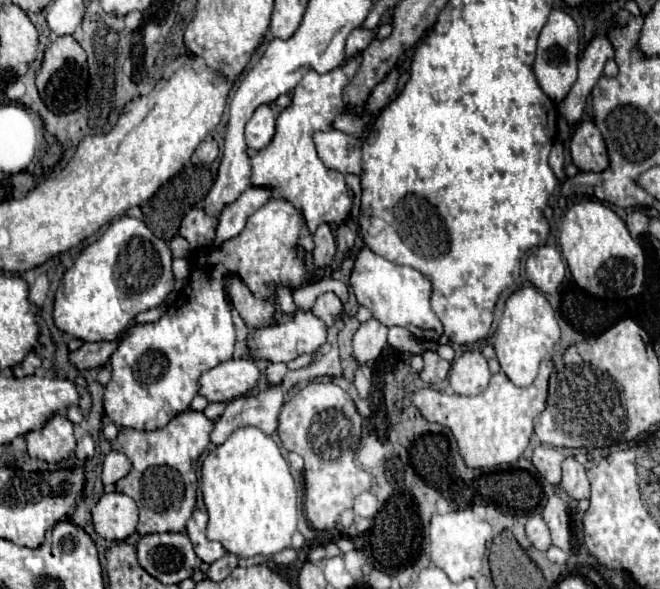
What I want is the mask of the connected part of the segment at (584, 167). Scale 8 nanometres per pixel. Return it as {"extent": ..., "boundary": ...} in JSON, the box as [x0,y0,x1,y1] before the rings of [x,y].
{"extent":[570,121,608,171],"boundary":[[[582,121],[570,137],[570,155],[580,171],[604,171],[608,155],[604,139],[592,121]]]}

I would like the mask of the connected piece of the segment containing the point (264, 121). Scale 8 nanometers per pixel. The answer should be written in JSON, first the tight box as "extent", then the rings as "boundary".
{"extent":[244,105,274,151],"boundary":[[[260,105],[254,115],[250,117],[250,121],[246,123],[246,129],[244,129],[244,139],[246,139],[246,145],[260,151],[264,149],[272,135],[274,135],[274,111],[270,109],[270,105]]]}

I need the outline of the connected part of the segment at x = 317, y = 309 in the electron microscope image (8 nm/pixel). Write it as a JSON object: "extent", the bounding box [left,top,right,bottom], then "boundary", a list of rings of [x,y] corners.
{"extent":[312,291,344,327],"boundary":[[[328,291],[328,293],[322,293],[322,295],[316,299],[316,303],[314,303],[314,307],[312,307],[312,313],[314,313],[316,317],[324,319],[324,323],[330,327],[332,321],[336,319],[336,315],[338,315],[342,309],[344,309],[342,301],[340,301],[332,291]]]}

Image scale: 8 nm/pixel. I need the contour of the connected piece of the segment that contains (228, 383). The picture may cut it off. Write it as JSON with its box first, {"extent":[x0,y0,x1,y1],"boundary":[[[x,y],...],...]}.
{"extent":[198,359,260,401],"boundary":[[[230,359],[200,375],[198,395],[208,401],[232,401],[246,395],[258,379],[260,371],[254,363],[246,359]]]}

